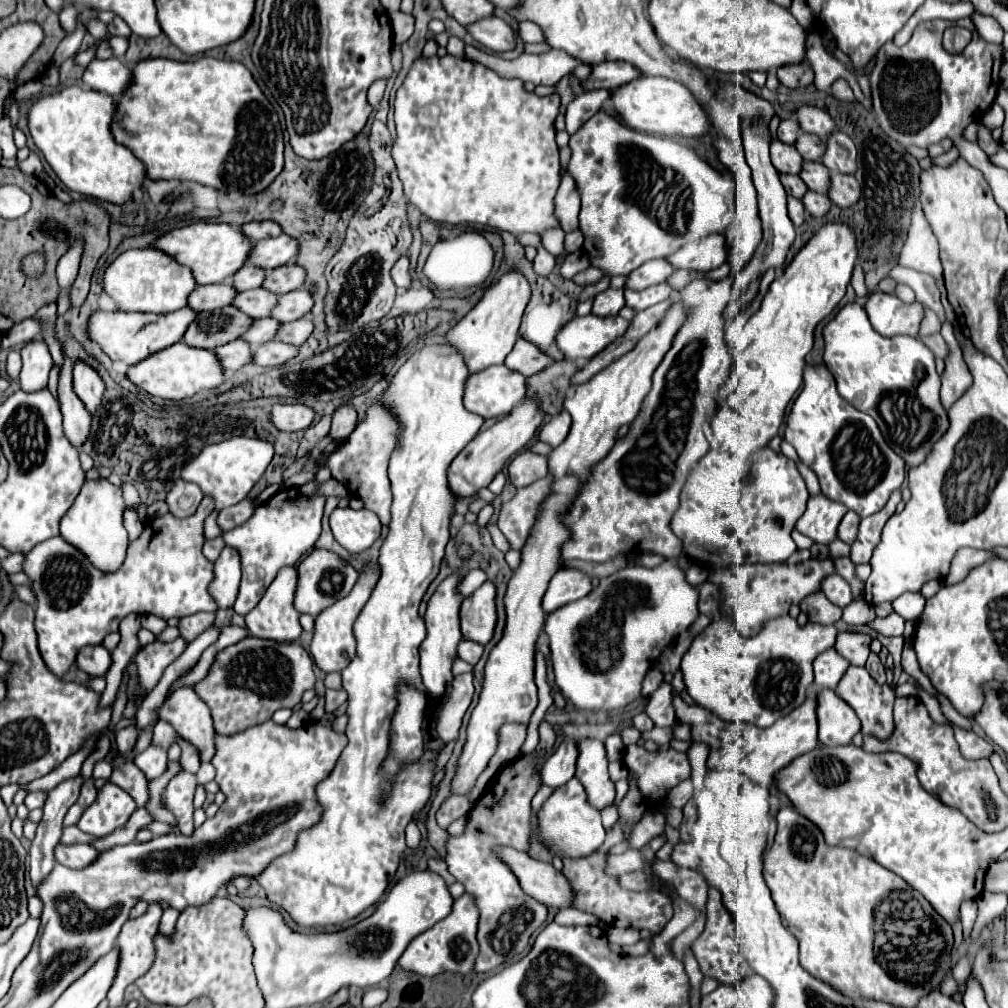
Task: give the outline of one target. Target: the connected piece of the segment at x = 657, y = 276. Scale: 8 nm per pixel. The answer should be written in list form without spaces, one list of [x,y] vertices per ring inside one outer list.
[[[665,259],[647,261],[647,263],[643,263],[641,267],[637,267],[635,271],[631,271],[631,273],[627,275],[625,289],[641,291],[641,289],[645,289],[645,287],[663,283],[673,271],[675,271],[675,269],[673,269]]]

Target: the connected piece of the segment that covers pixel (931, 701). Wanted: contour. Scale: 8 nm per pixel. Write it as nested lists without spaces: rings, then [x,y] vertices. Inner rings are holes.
[[[917,682],[915,685],[918,691],[918,698],[926,706],[933,721],[938,724],[951,725],[948,719],[943,715],[938,700],[935,697],[931,697],[931,695],[929,695],[927,692],[923,691]]]

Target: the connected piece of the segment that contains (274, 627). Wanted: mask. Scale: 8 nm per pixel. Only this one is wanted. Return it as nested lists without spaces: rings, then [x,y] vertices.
[[[283,567],[277,573],[277,577],[273,579],[273,583],[267,587],[267,591],[265,591],[263,599],[257,603],[257,607],[245,615],[245,625],[253,637],[273,639],[273,641],[285,643],[285,641],[295,641],[301,635],[303,629],[299,625],[299,613],[293,607],[295,589],[297,589],[297,569]]]

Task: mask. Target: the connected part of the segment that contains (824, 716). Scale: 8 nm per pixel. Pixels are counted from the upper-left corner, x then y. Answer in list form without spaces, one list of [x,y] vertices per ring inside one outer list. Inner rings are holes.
[[[823,689],[817,695],[817,719],[819,741],[827,747],[849,745],[861,729],[859,717],[831,689]]]

